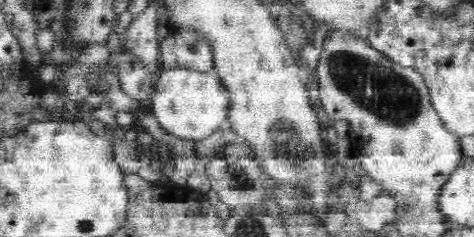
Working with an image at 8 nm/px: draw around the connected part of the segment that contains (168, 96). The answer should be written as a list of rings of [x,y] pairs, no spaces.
[[[187,66],[161,68],[154,90],[153,115],[165,132],[187,140],[201,140],[228,125],[231,94],[215,68],[209,71]]]

